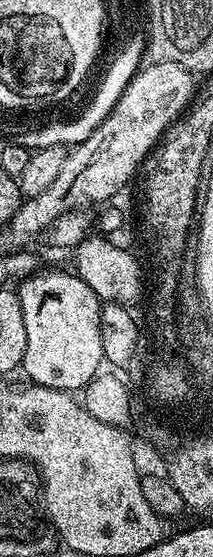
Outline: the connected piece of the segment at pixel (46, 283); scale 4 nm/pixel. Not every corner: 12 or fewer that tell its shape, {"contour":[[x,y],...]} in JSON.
{"contour":[[80,277],[19,283],[29,383],[101,369],[100,298]]}

